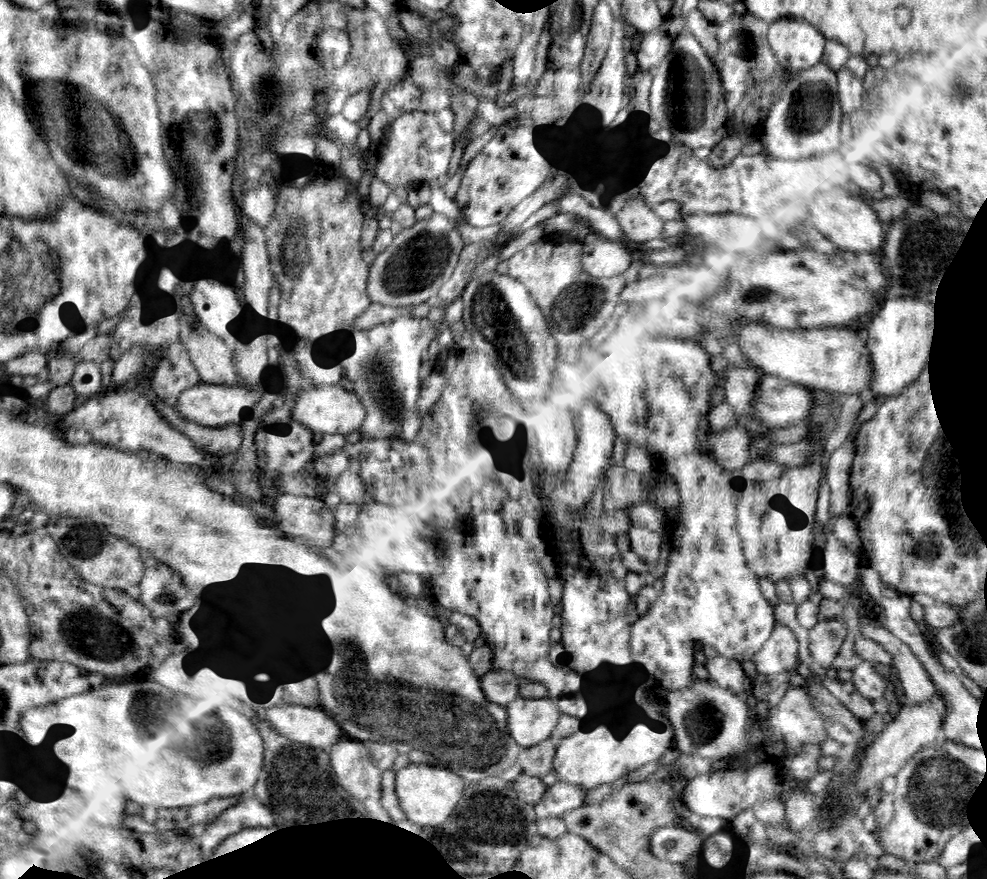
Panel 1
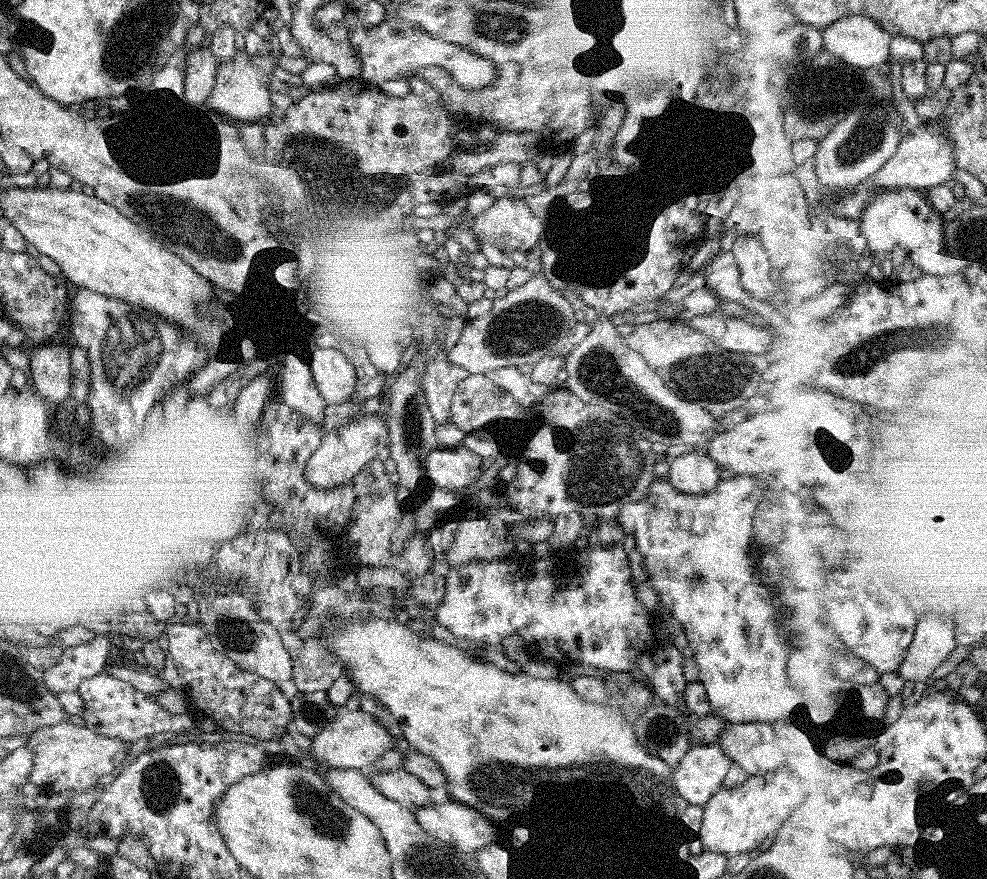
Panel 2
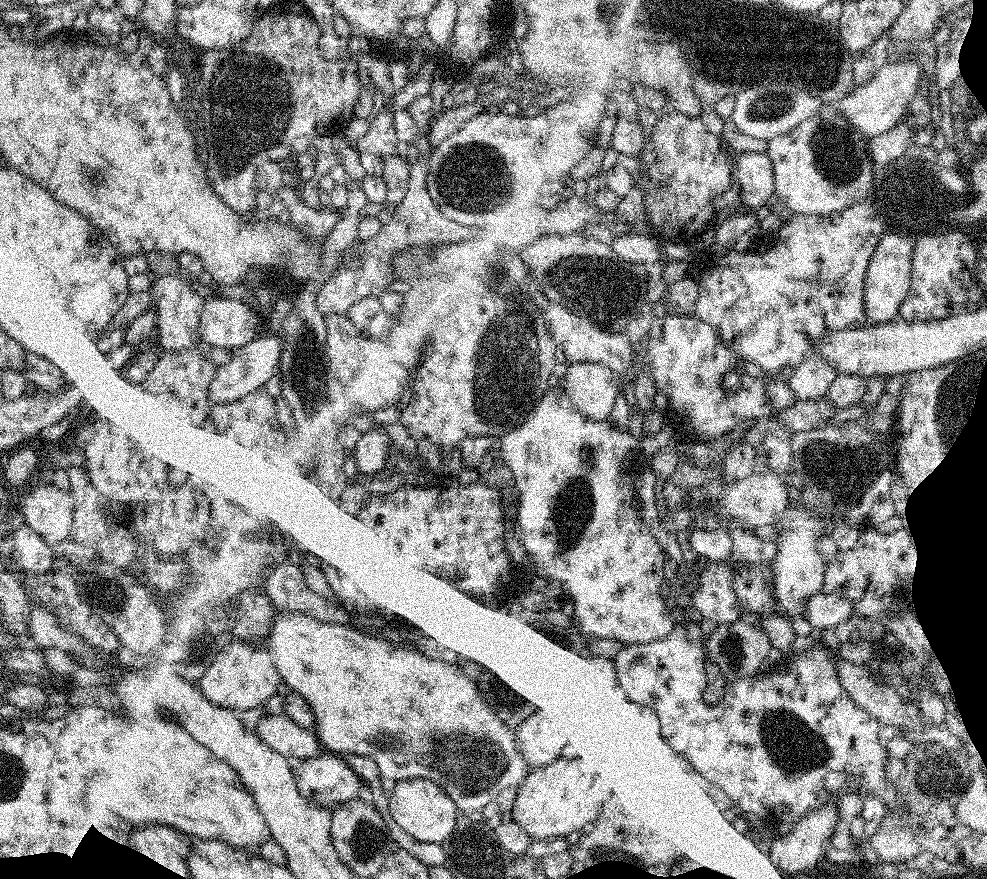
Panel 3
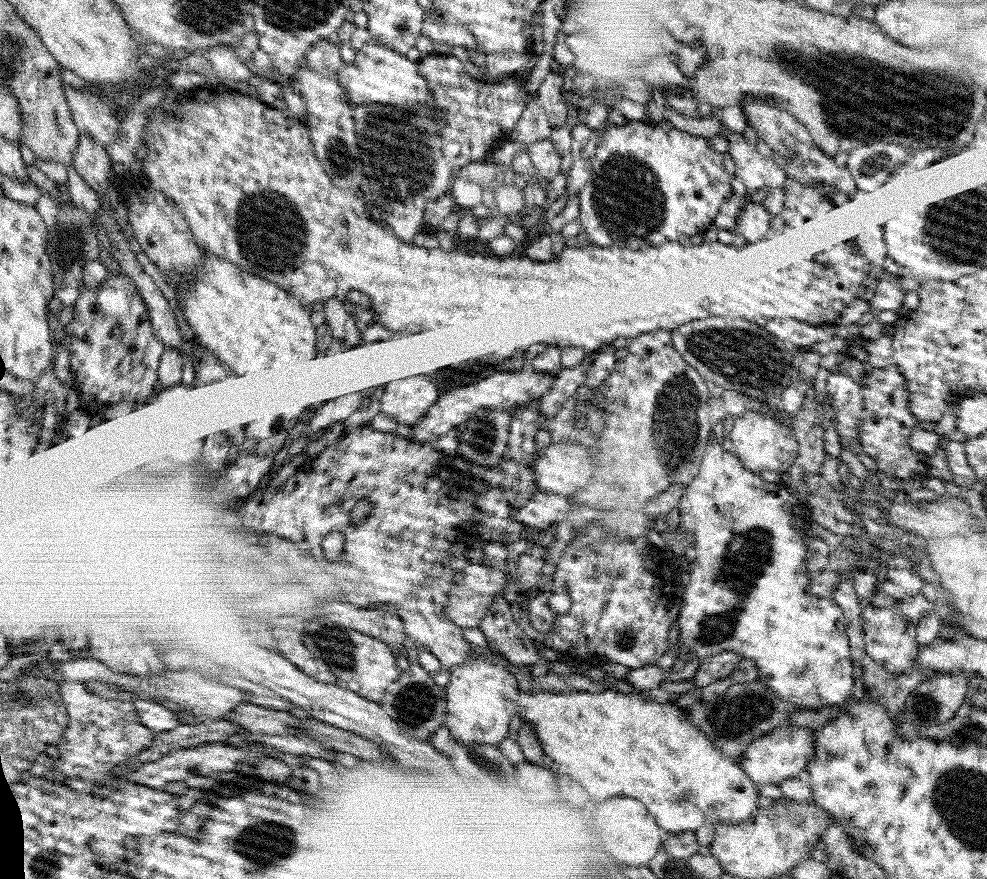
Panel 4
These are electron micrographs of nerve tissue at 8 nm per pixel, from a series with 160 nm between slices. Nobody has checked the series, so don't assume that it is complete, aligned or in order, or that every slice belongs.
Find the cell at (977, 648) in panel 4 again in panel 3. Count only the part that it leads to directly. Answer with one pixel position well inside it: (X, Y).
(823, 611)

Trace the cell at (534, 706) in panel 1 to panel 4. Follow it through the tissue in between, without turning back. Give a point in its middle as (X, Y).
(785, 754)

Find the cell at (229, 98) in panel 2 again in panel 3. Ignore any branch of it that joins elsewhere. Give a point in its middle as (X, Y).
(224, 17)

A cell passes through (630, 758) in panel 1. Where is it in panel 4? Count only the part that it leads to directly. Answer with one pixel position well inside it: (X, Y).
(757, 850)

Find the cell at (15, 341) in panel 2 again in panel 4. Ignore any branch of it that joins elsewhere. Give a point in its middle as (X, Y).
(13, 275)

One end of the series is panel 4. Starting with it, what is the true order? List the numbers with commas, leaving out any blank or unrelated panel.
4, 3, 2, 1

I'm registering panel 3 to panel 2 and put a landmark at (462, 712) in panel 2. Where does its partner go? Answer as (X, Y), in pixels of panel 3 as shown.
(325, 655)

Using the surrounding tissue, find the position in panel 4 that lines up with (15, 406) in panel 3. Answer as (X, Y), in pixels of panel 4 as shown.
(214, 479)

